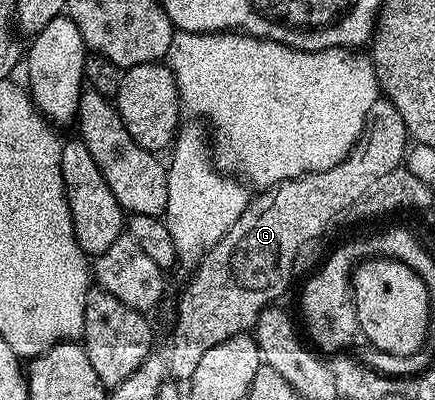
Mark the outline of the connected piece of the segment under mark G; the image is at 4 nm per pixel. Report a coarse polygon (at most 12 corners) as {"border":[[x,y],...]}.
{"border":[[372,104],[340,164],[263,189],[178,298],[189,380],[290,286],[298,253],[408,154]]}

